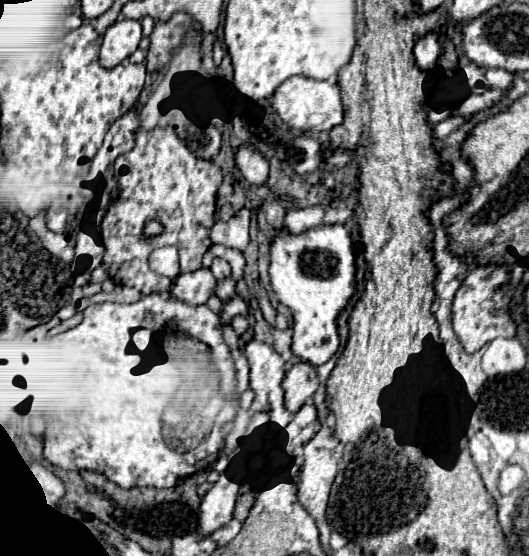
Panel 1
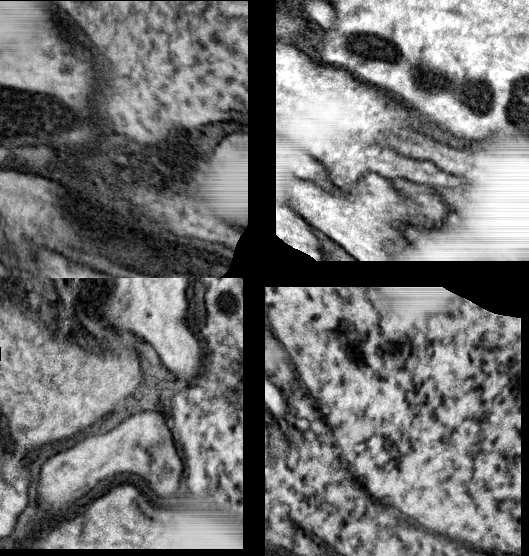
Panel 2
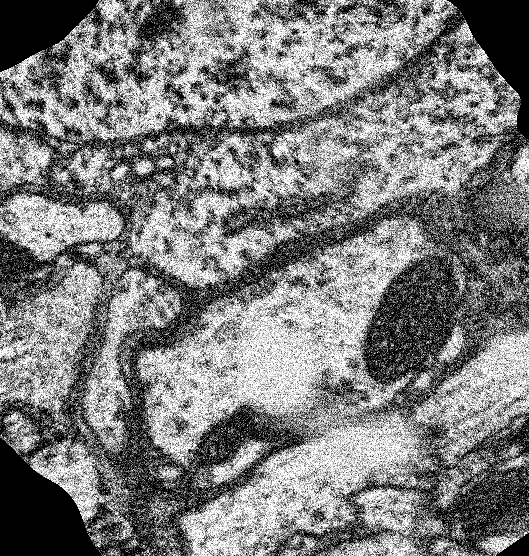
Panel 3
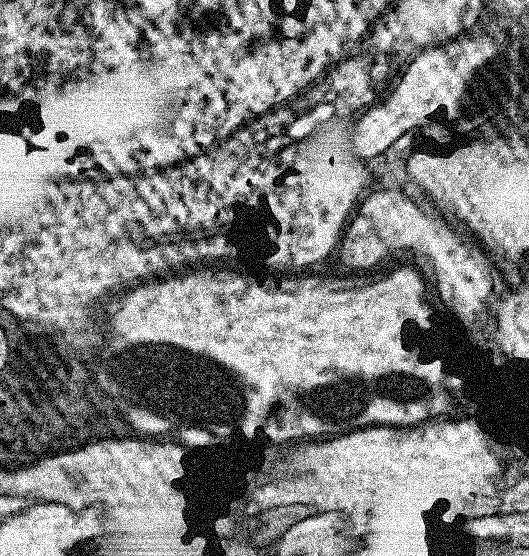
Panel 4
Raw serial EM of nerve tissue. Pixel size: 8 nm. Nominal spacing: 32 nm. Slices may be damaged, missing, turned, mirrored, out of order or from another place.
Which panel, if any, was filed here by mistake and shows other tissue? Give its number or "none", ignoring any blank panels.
1

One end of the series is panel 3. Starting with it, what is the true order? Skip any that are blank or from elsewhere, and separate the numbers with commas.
3, 4, 2

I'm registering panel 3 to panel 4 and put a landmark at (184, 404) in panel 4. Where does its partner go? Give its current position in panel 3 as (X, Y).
(414, 348)

